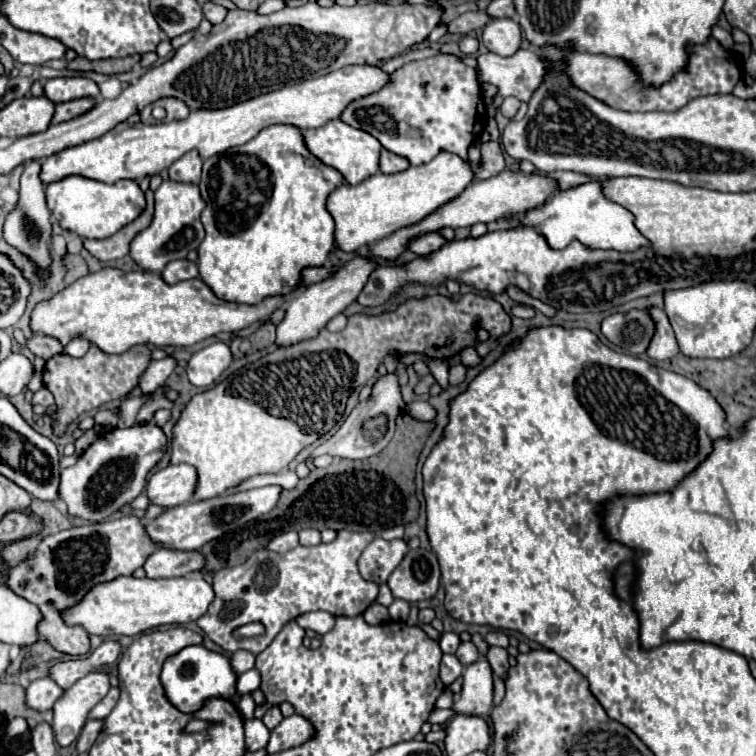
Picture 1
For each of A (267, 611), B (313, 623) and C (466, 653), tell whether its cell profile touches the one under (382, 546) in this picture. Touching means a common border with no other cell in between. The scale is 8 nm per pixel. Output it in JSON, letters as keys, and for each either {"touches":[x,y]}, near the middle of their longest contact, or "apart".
{"A":{"touches":[357,566]},"B":"apart","C":"apart"}

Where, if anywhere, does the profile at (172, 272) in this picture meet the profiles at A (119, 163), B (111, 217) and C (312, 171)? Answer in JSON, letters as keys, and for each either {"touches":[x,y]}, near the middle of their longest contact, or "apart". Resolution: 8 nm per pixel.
{"A":"apart","B":"apart","C":{"touches":[198,268]}}

